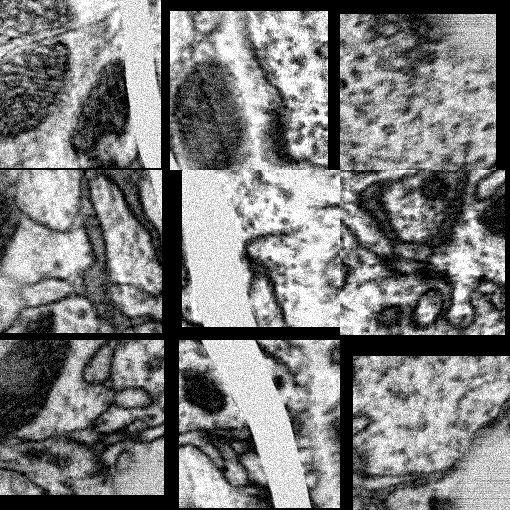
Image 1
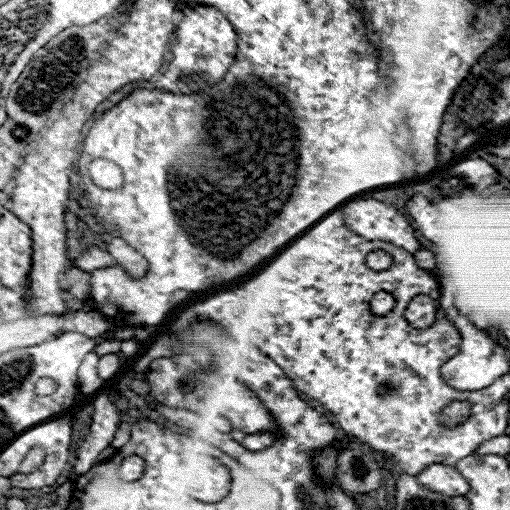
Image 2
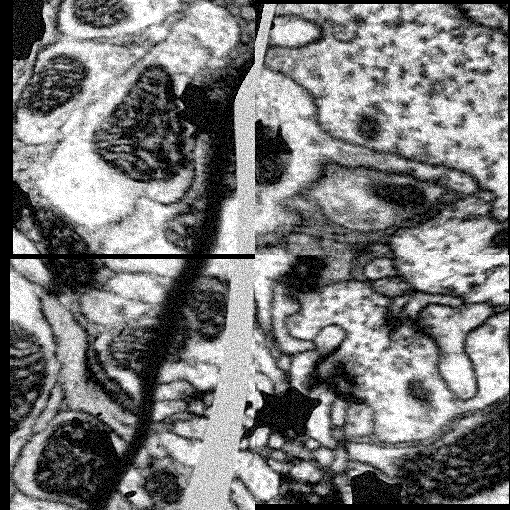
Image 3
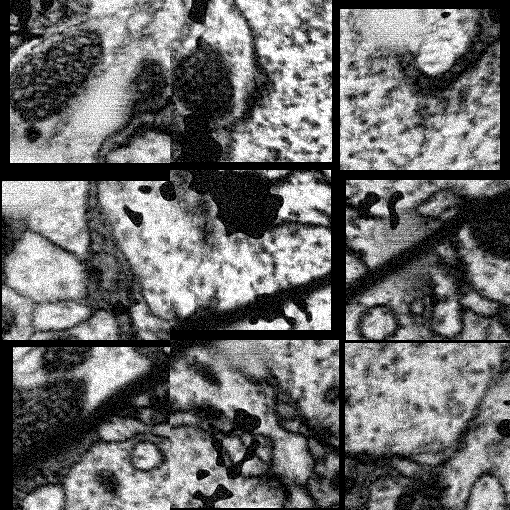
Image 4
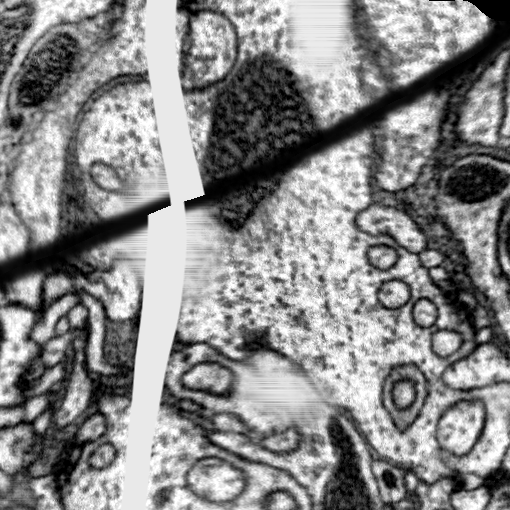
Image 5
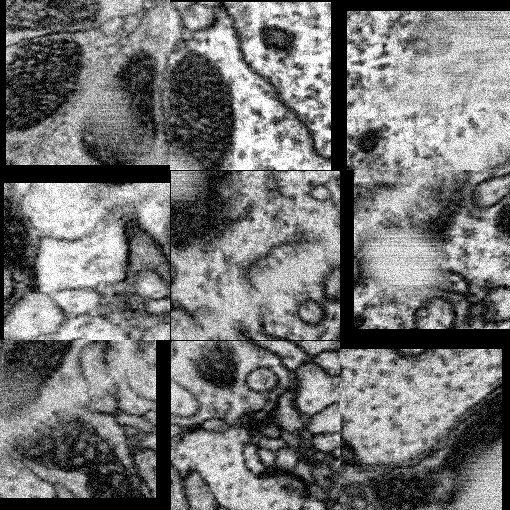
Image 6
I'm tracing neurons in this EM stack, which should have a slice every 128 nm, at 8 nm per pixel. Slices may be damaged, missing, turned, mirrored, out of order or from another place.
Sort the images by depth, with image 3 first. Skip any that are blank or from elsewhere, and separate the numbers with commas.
3, 6, 1, 4, 2, 5

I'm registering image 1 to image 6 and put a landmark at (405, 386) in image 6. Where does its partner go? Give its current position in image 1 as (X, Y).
(427, 389)

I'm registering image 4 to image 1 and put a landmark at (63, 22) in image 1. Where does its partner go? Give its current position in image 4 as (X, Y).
(91, 14)

